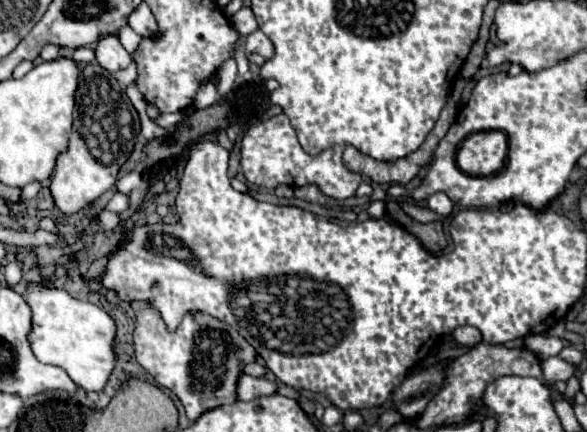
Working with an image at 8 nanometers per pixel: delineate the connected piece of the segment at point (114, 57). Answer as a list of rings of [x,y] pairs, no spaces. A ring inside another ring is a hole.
[[[117,36],[101,38],[95,52],[97,52],[97,62],[109,72],[119,72],[131,64],[131,56],[121,46]]]

